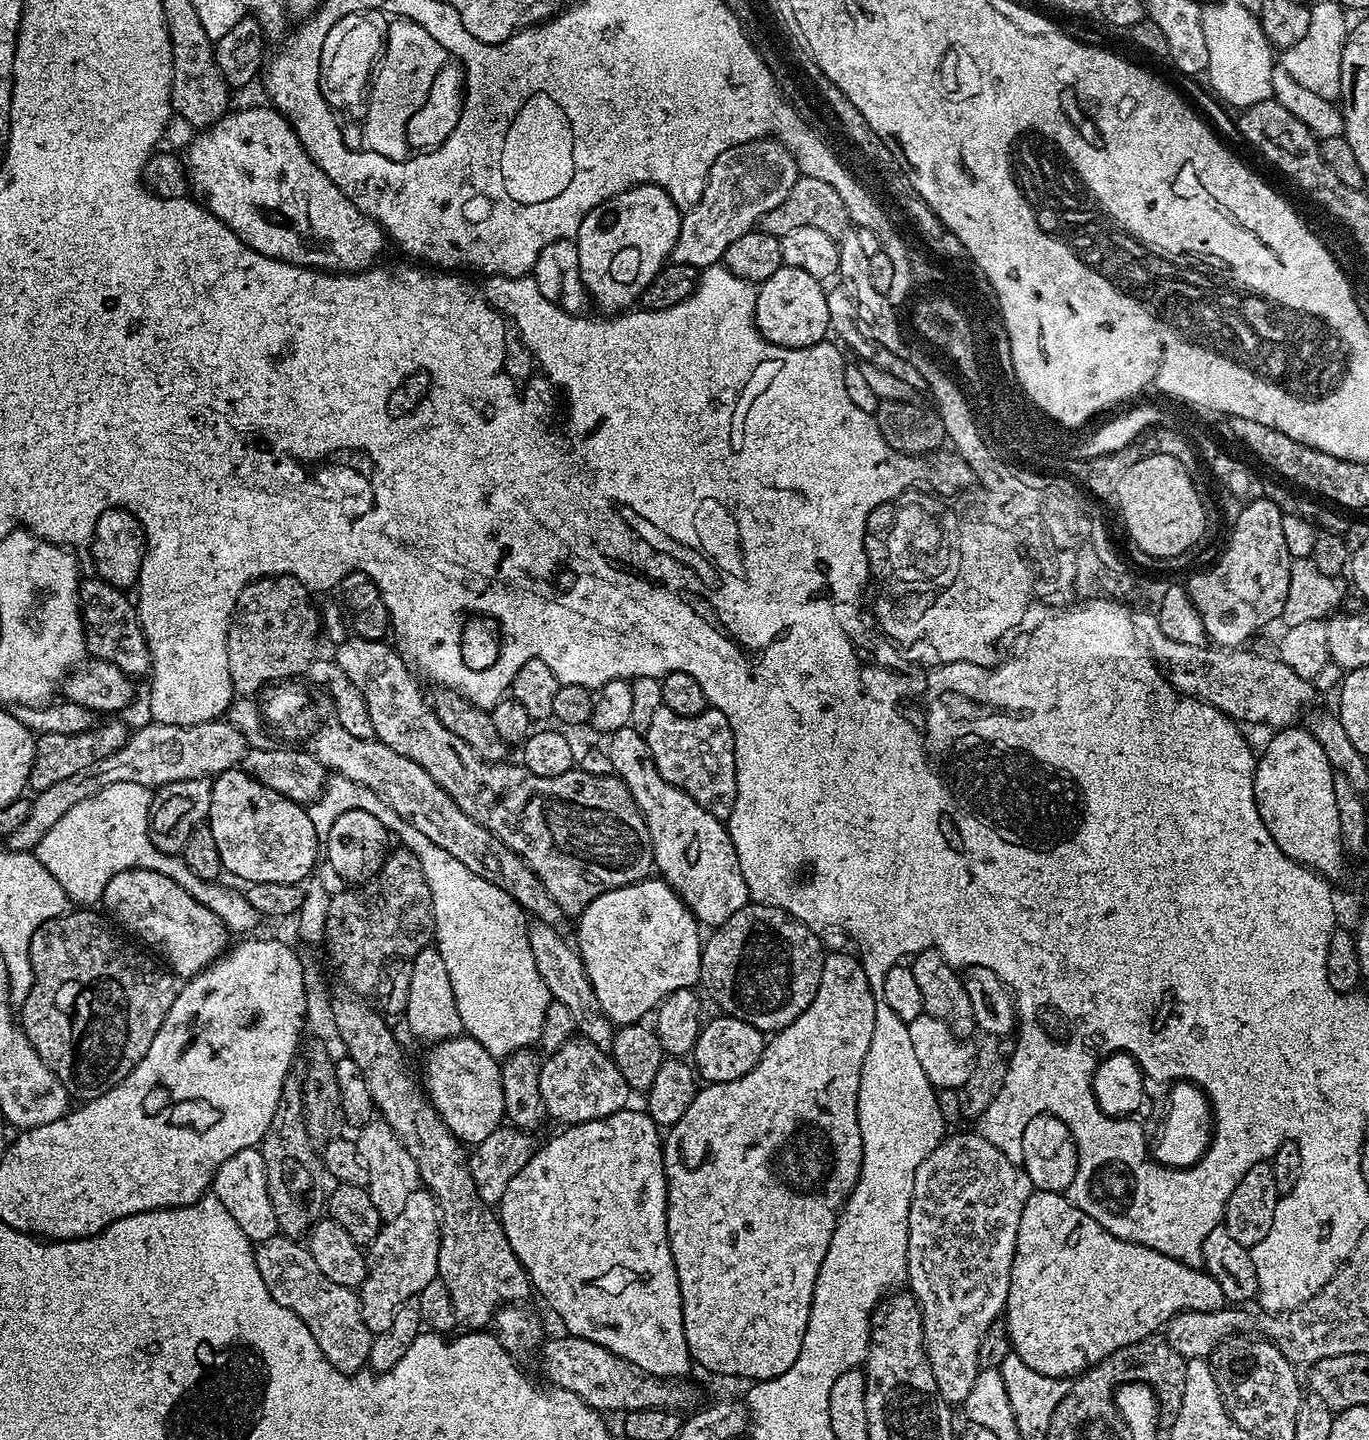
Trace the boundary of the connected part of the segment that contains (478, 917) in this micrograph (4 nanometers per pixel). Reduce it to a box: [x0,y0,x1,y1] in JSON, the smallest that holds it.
[307,775,553,1058]

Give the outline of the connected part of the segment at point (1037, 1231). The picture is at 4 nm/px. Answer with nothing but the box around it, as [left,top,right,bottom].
[1003,1190,1226,1378]

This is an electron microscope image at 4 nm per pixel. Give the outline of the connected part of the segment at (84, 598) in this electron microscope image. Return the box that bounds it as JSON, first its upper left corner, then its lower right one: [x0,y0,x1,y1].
[80,578,152,678]

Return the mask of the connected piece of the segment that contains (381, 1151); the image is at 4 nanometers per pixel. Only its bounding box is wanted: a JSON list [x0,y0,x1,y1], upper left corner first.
[355,1118,422,1222]

